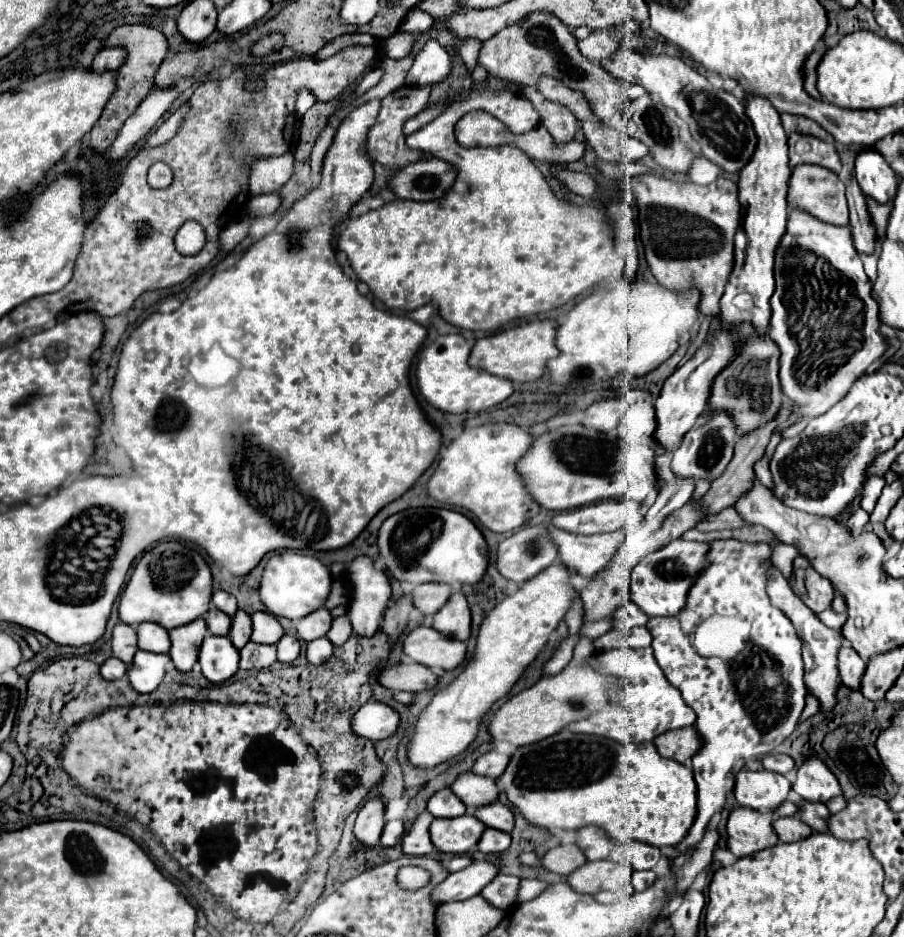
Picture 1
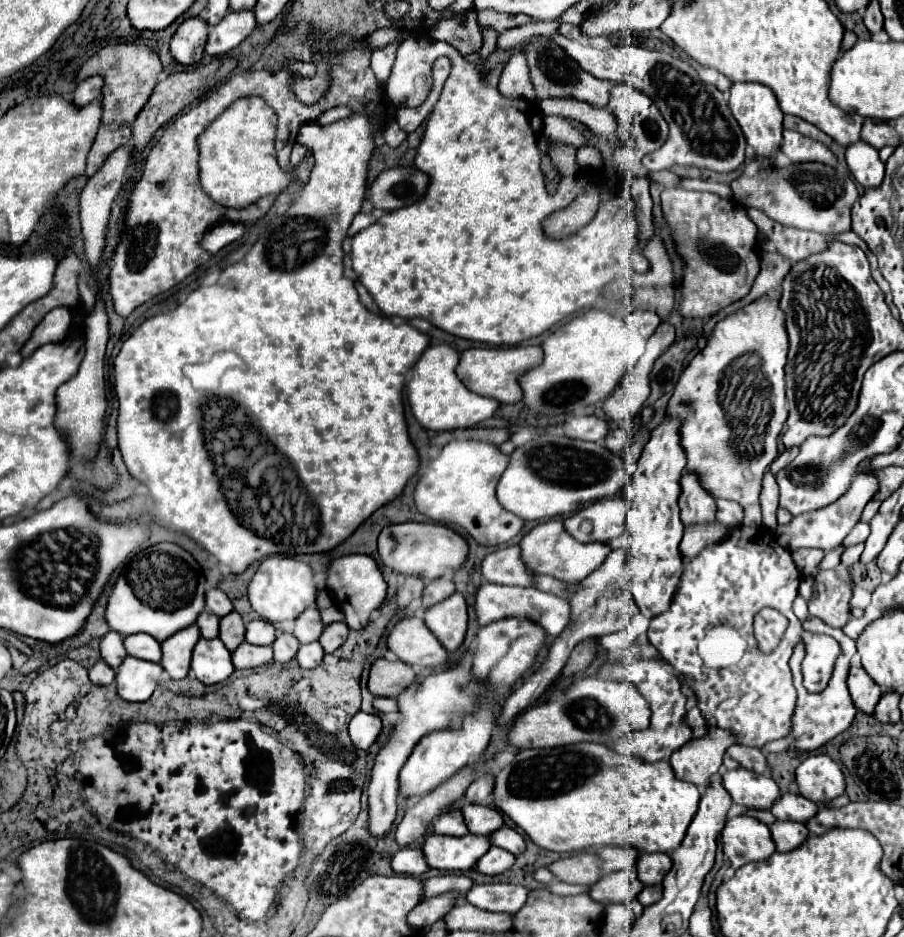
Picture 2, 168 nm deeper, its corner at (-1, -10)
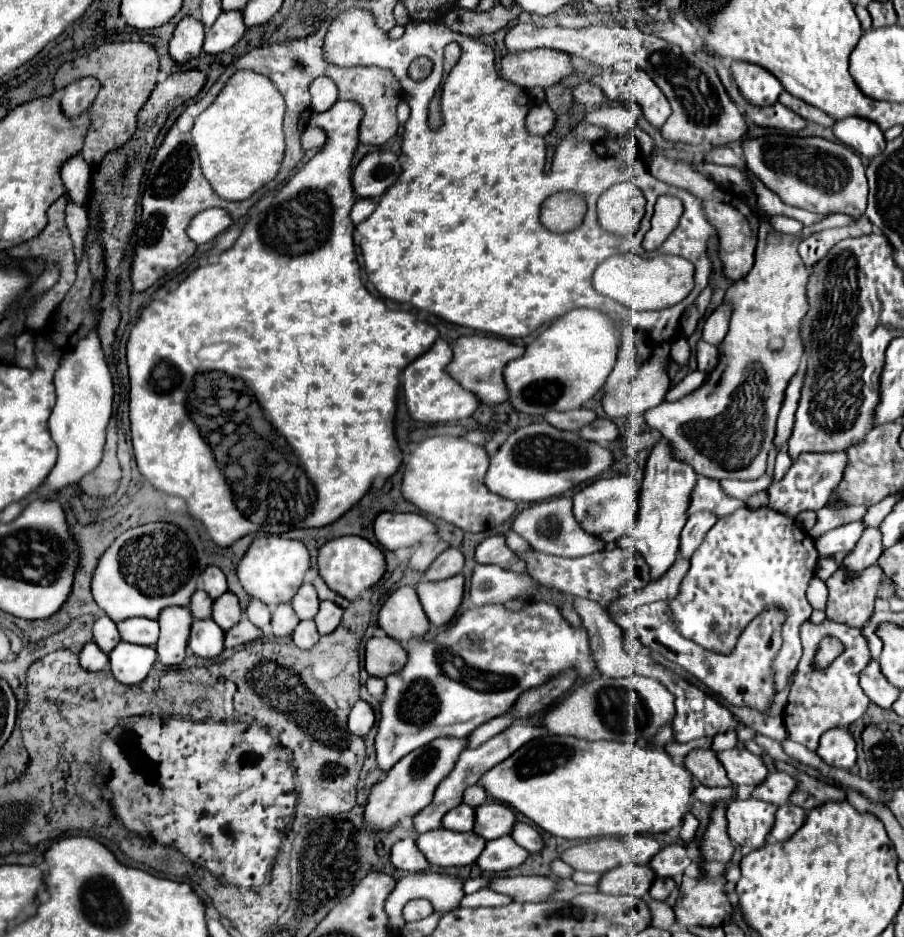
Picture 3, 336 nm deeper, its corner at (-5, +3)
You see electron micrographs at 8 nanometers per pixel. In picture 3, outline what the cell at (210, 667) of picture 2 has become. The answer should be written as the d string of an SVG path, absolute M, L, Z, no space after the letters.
M194 620L188 648L200 658L218 658L224 652L224 630L214 620Z

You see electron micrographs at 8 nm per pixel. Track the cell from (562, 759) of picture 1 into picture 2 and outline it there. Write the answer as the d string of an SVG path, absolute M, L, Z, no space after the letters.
M598 743L522 749L500 771L500 779L498 773L494 779L494 805L522 827L536 845L558 853L600 849L604 845L630 845L648 853L668 853L682 843L686 827L698 811L698 801L698 787L676 779L670 763L646 763Z

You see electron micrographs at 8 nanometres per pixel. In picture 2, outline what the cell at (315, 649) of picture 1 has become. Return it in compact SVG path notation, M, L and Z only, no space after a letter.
M312 641L308 645L300 645L300 649L296 653L296 661L298 661L300 667L312 669L314 665L318 665L322 661L322 655L324 655L324 651L322 651L320 643L318 641Z

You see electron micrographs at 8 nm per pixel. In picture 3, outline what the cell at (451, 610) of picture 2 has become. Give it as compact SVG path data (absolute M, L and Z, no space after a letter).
M452 576L440 582L422 580L416 586L418 598L432 626L444 628L456 616L464 598L464 576Z

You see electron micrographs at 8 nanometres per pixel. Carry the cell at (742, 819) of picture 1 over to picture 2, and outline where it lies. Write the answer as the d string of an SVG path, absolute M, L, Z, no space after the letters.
M748 815L728 819L720 839L724 845L724 855L730 859L734 869L750 861L764 861L774 853L774 841L768 825Z

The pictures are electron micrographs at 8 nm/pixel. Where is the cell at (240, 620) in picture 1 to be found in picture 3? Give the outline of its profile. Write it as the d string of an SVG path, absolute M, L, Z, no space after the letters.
M232 592L222 594L220 598L214 600L212 606L212 620L222 628L222 630L230 630L234 624L238 624L242 618L242 608L238 598Z

